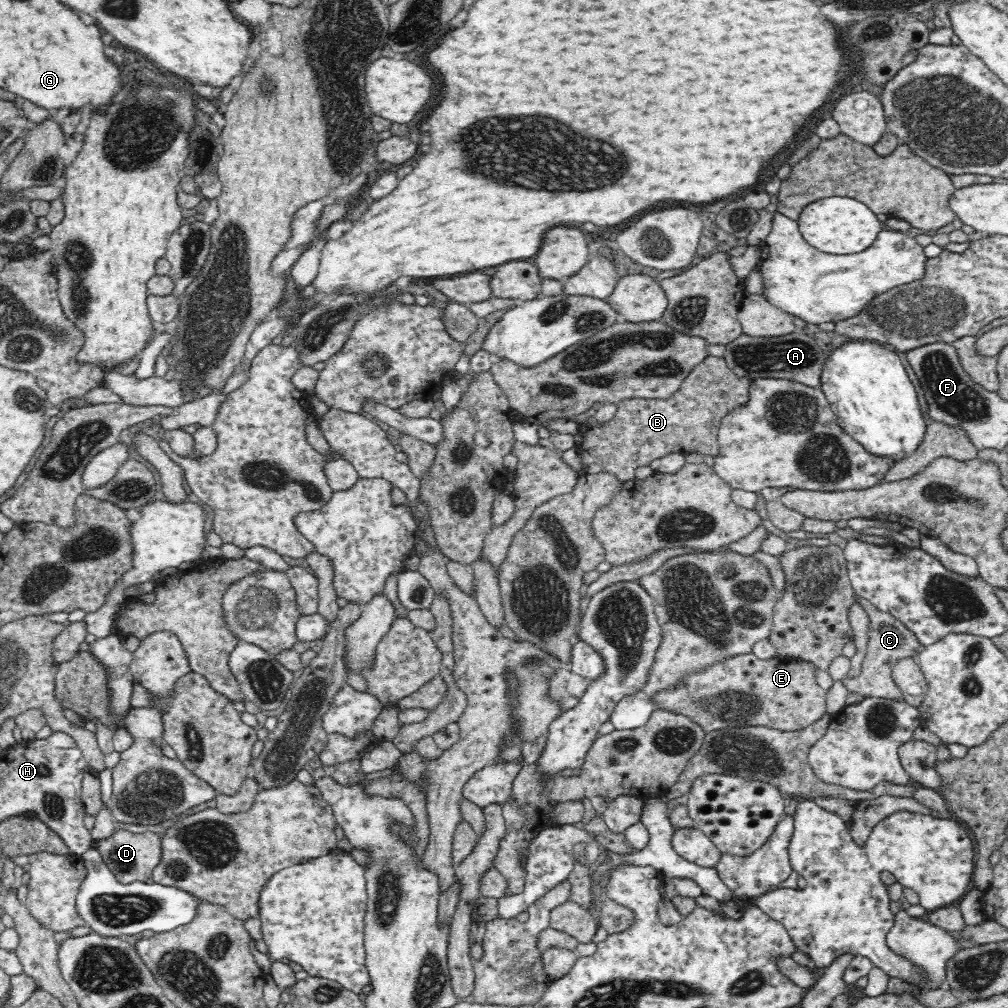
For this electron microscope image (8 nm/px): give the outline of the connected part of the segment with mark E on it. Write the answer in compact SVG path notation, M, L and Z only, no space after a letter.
M752 652L732 656L732 658L726 658L722 663L718 663L704 673L690 674L680 686L656 694L652 701L656 703L657 708L672 709L692 716L692 719L701 724L706 732L740 724L797 731L824 716L827 691L822 690L817 683L815 674L820 669L812 661L783 655L762 659Z

